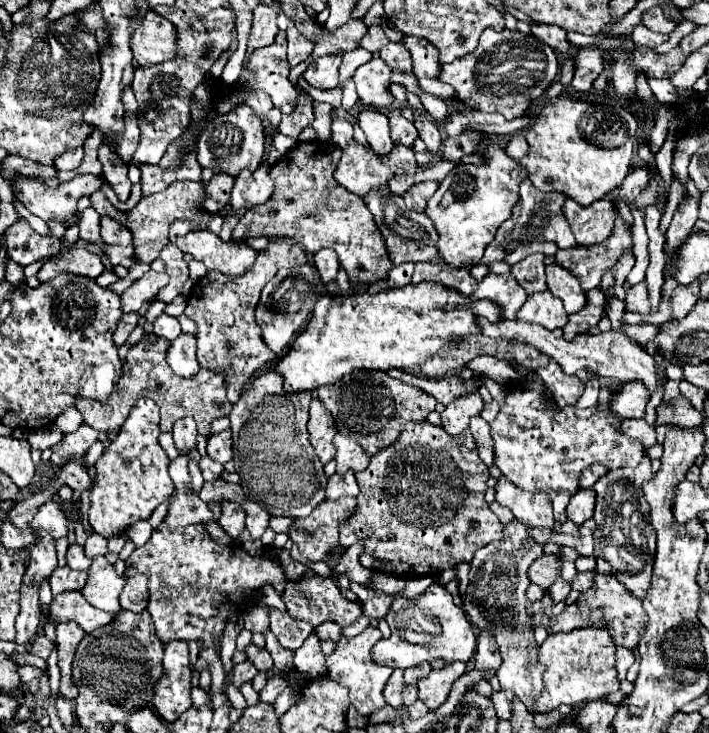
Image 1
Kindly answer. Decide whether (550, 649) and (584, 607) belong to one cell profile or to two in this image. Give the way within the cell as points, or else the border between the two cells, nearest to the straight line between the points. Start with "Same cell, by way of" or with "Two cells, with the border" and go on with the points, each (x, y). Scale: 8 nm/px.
Two cells, with the border (550, 632), (558, 634), (563, 632), (574, 631), (574, 629), (581, 628), (606, 628), (610, 632), (611, 638), (613, 638), (614, 643), (617, 646)

